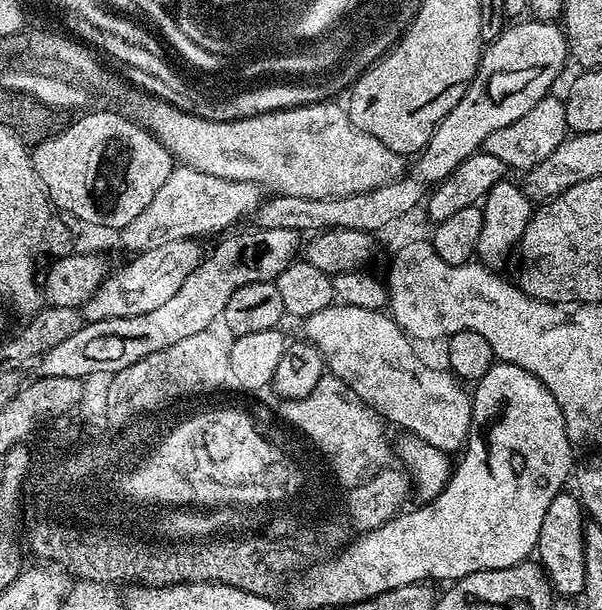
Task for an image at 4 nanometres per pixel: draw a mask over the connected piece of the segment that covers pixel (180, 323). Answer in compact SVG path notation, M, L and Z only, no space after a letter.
M251 228L252 230L248 230L245 232L245 234L232 234L229 233L227 236L229 238L224 238L220 242L220 247L217 248L216 251L209 253L207 257L205 257L204 261L200 263L200 266L198 268L194 268L194 272L190 272L190 277L185 281L185 283L182 284L182 288L178 288L178 292L170 299L170 301L167 304L162 304L159 306L159 308L154 308L154 312L145 312L143 316L126 316L125 318L115 318L114 320L98 320L97 322L85 322L84 326L82 328L78 328L78 332L74 332L74 336L69 336L67 340L61 340L56 347L50 348L48 351L46 351L45 354L40 355L38 359L38 365L40 365L40 370L38 370L39 377L45 378L46 376L66 376L67 378L82 378L85 380L91 380L92 377L95 376L95 374L104 374L103 376L111 376L119 372L122 368L130 368L130 364L134 364L138 360L142 360L146 356L150 356L154 352L162 352L162 348L170 348L170 344L178 344L178 340L186 340L186 336L194 336L197 334L197 332L202 332L203 330L210 330L213 329L214 323L212 321L215 320L216 317L219 316L220 313L223 312L225 309L226 311L231 307L232 305L232 297L234 296L234 292L238 292L239 290L246 290L248 289L248 286L250 284L258 284L259 282L266 282L269 284L275 283L277 276L279 276L282 272L286 272L286 268L290 265L291 262L297 261L298 254L296 254L296 249L299 248L300 242L302 242L301 235L297 234L296 231L291 230L290 228Z

